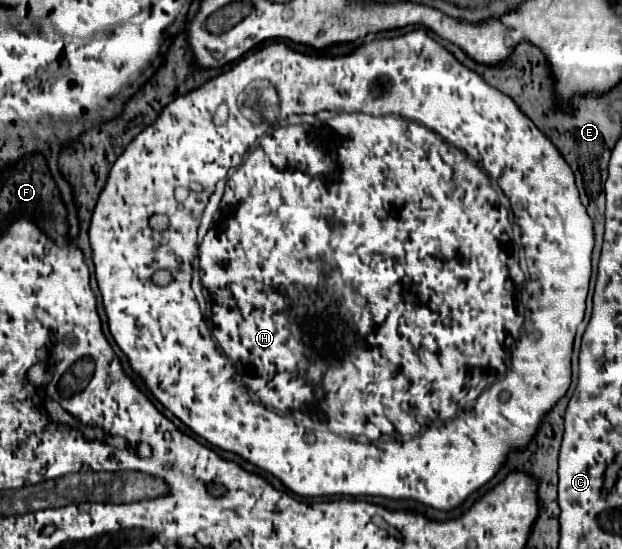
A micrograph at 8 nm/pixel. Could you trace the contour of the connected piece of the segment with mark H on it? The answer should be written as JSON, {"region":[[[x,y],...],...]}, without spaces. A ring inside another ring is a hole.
{"region":[[[418,28],[418,30],[412,30],[412,32],[406,32],[406,34],[402,34],[402,36],[394,36],[394,38],[374,38],[374,40],[370,40],[370,42],[364,42],[364,44],[360,44],[360,46],[358,46],[358,48],[354,48],[354,52],[350,52],[350,54],[342,54],[342,56],[326,56],[326,54],[306,54],[306,52],[298,52],[298,50],[296,50],[296,48],[292,48],[292,46],[290,46],[290,44],[286,44],[286,42],[274,42],[274,44],[268,44],[268,46],[262,46],[262,48],[260,48],[260,50],[254,50],[254,52],[252,52],[252,54],[248,54],[248,56],[246,56],[246,58],[242,58],[242,60],[240,60],[240,62],[238,62],[238,64],[236,64],[236,66],[234,66],[234,68],[232,68],[232,70],[228,70],[228,72],[222,72],[222,74],[218,74],[218,76],[214,76],[214,78],[210,78],[210,80],[208,80],[208,82],[204,82],[204,84],[202,84],[202,86],[200,86],[200,88],[196,88],[196,90],[190,90],[190,92],[188,92],[188,94],[184,94],[184,96],[180,96],[180,98],[176,98],[176,100],[174,100],[174,102],[170,102],[170,104],[168,104],[168,106],[166,106],[166,108],[164,108],[164,110],[162,110],[162,114],[160,114],[160,116],[158,116],[158,118],[156,118],[156,120],[154,120],[154,124],[150,124],[150,126],[148,126],[148,128],[146,128],[146,130],[142,130],[142,132],[140,132],[140,134],[138,134],[138,136],[136,136],[136,138],[134,138],[134,140],[132,140],[132,142],[130,142],[130,144],[128,144],[128,146],[126,146],[126,150],[124,150],[124,152],[122,152],[122,156],[120,156],[120,158],[118,158],[118,160],[116,160],[116,162],[114,162],[114,166],[112,166],[112,168],[110,168],[110,176],[108,176],[108,182],[112,182],[112,186],[120,186],[120,188],[124,188],[124,190],[128,190],[128,192],[126,192],[126,196],[124,196],[124,192],[122,192],[122,196],[100,196],[100,200],[104,200],[104,198],[108,198],[108,200],[110,200],[110,198],[112,198],[112,202],[98,202],[98,210],[94,210],[94,214],[92,214],[92,224],[90,224],[90,248],[92,248],[92,262],[94,262],[94,268],[96,268],[96,282],[98,282],[98,288],[100,288],[100,294],[102,294],[102,304],[104,304],[104,312],[106,312],[106,316],[108,316],[108,328],[110,328],[110,332],[112,332],[112,336],[114,336],[114,340],[116,340],[116,344],[118,344],[118,346],[120,346],[120,350],[122,350],[122,352],[124,352],[124,354],[126,354],[126,356],[128,356],[128,362],[130,362],[130,368],[132,368],[132,370],[134,370],[134,372],[136,372],[136,374],[138,374],[138,376],[140,376],[140,378],[142,378],[142,380],[144,380],[144,384],[146,384],[146,386],[148,386],[148,390],[150,390],[150,392],[152,392],[152,394],[154,394],[154,398],[156,398],[156,400],[158,400],[158,402],[160,402],[160,404],[162,404],[162,406],[164,406],[164,408],[166,408],[166,410],[170,410],[170,412],[172,412],[172,414],[174,414],[174,416],[176,416],[176,418],[178,418],[178,420],[180,420],[180,422],[182,422],[182,424],[184,424],[184,426],[188,426],[188,428],[190,428],[190,430],[192,430],[192,432],[194,432],[194,434],[198,434],[198,436],[200,436],[200,438],[204,438],[204,440],[206,440],[206,442],[208,442],[208,444],[212,444],[212,446],[216,446],[216,448],[222,448],[222,450],[226,450],[226,452],[232,452],[232,454],[238,454],[238,456],[242,456],[242,458],[244,458],[244,460],[246,460],[246,462],[250,462],[250,464],[252,464],[252,466],[258,466],[258,468],[260,468],[260,470],[264,470],[264,472],[268,472],[268,474],[272,474],[272,476],[276,476],[276,478],[278,478],[278,480],[280,480],[280,482],[282,482],[282,484],[284,484],[284,486],[286,486],[286,488],[288,488],[288,490],[292,490],[292,492],[294,492],[294,494],[298,494],[298,496],[304,496],[304,498],[318,498],[318,496],[382,496],[382,498],[388,498],[388,500],[414,500],[414,502],[420,502],[420,504],[426,504],[426,506],[432,506],[432,508],[436,508],[436,510],[444,510],[444,512],[450,512],[450,510],[454,510],[454,508],[458,508],[458,506],[460,506],[460,504],[462,504],[462,502],[464,502],[464,500],[466,500],[466,498],[468,498],[468,496],[470,496],[470,494],[474,494],[474,492],[476,492],[476,490],[478,490],[478,488],[482,488],[482,486],[484,486],[484,484],[488,484],[488,482],[490,482],[490,480],[492,480],[492,478],[494,478],[494,476],[496,476],[496,474],[498,474],[498,470],[500,470],[500,468],[502,468],[502,466],[504,466],[504,464],[506,464],[506,460],[508,460],[508,454],[510,454],[510,452],[514,452],[514,450],[520,450],[520,448],[524,448],[524,446],[526,446],[526,444],[528,444],[528,440],[532,440],[532,436],[536,436],[536,428],[540,428],[540,420],[544,420],[544,416],[546,416],[546,414],[548,414],[548,412],[550,412],[550,410],[552,410],[552,408],[554,408],[554,406],[556,406],[556,404],[558,404],[558,400],[560,400],[560,398],[564,398],[564,394],[566,394],[566,392],[568,392],[568,388],[570,388],[570,356],[572,356],[572,344],[574,344],[574,336],[576,336],[576,328],[578,328],[578,324],[580,324],[580,322],[582,322],[582,318],[584,318],[584,308],[586,308],[586,294],[588,294],[588,282],[590,282],[590,272],[592,272],[592,248],[594,248],[594,228],[592,228],[592,218],[588,218],[588,212],[584,212],[584,204],[580,204],[580,192],[576,192],[576,178],[574,178],[574,176],[572,176],[572,170],[570,170],[570,168],[568,168],[568,164],[566,164],[566,160],[564,160],[564,158],[562,158],[562,156],[560,156],[560,152],[556,152],[556,148],[554,148],[554,144],[552,144],[552,142],[548,142],[548,138],[546,138],[546,136],[544,136],[544,134],[542,134],[542,132],[540,132],[540,130],[538,130],[538,128],[536,128],[536,124],[532,124],[532,120],[528,120],[528,116],[522,116],[522,112],[520,112],[520,108],[516,108],[516,102],[512,102],[512,100],[510,100],[510,96],[504,96],[504,92],[500,92],[500,90],[496,90],[496,88],[490,88],[490,84],[488,84],[488,82],[486,82],[486,80],[484,80],[484,78],[482,78],[482,76],[480,76],[480,74],[476,74],[476,72],[474,72],[474,70],[470,70],[470,68],[468,68],[468,66],[464,66],[464,64],[462,64],[462,62],[460,62],[460,60],[456,60],[456,58],[454,58],[454,56],[452,56],[452,54],[450,54],[450,52],[448,52],[448,50],[446,50],[446,48],[444,48],[444,46],[440,46],[440,44],[438,44],[438,42],[436,42],[436,40],[434,40],[434,38],[432,38],[432,36],[430,36],[430,34],[428,34],[428,32],[426,32],[426,30],[424,30],[424,28]],[[244,80],[248,80],[248,82],[252,82],[252,80],[268,80],[268,82],[270,82],[270,84],[272,84],[272,86],[274,86],[274,88],[276,88],[276,92],[278,92],[278,98],[280,98],[280,118],[286,118],[286,116],[290,116],[290,114],[316,114],[316,112],[320,112],[320,110],[334,110],[334,112],[336,112],[336,114],[334,114],[334,118],[332,118],[332,126],[322,126],[322,128],[318,128],[318,126],[308,126],[308,124],[298,124],[298,126],[292,126],[292,124],[290,124],[290,126],[278,126],[278,128],[272,128],[272,126],[270,126],[270,124],[268,124],[268,122],[266,122],[266,124],[264,124],[264,122],[262,122],[262,124],[254,124],[254,122],[250,122],[250,120],[248,120],[248,118],[246,118],[246,116],[242,116],[242,112],[240,112],[240,108],[238,108],[238,102],[236,102],[236,100],[238,100],[238,96],[236,96],[236,94],[234,94],[234,90],[244,90]],[[220,106],[226,106],[226,108],[228,108],[228,118],[226,118],[226,120],[224,120],[224,122],[220,122],[220,124],[216,124],[216,122],[214,122],[214,116],[216,116],[216,114],[218,114],[218,110],[220,110]],[[232,166],[236,166],[236,170],[233,170],[233,171],[234,171],[234,174],[232,174],[232,176],[230,176],[230,178],[229,178],[229,177],[228,177],[228,176],[227,176],[227,177],[225,177],[225,178],[224,178],[224,176],[226,176],[226,174],[228,174],[228,170],[230,170],[230,168],[232,168]],[[488,174],[492,174],[492,178],[494,178],[494,180],[496,180],[496,182],[498,182],[498,186],[500,186],[500,188],[502,188],[502,190],[504,190],[504,194],[506,194],[506,196],[508,196],[508,200],[510,200],[510,208],[512,208],[512,214],[514,214],[514,218],[516,218],[516,222],[518,222],[518,224],[520,224],[520,228],[522,228],[522,244],[524,244],[524,252],[526,252],[526,262],[528,262],[528,280],[544,280],[544,282],[546,282],[546,284],[548,284],[548,288],[544,288],[544,296],[530,296],[530,312],[532,312],[532,316],[530,316],[530,322],[526,322],[526,326],[524,326],[524,306],[522,306],[522,304],[520,304],[520,300],[518,300],[518,290],[520,290],[520,280],[524,280],[524,272],[522,272],[522,268],[520,268],[520,264],[518,264],[518,256],[516,256],[516,254],[514,254],[514,248],[512,248],[512,240],[506,240],[506,242],[504,242],[504,234],[506,234],[506,224],[504,224],[504,206],[502,206],[502,204],[500,204],[500,198],[498,198],[498,192],[496,192],[496,190],[494,190],[494,186],[492,186],[492,180],[490,180],[490,176],[488,176]],[[154,214],[166,214],[166,216],[168,216],[168,218],[170,218],[170,230],[166,230],[166,232],[164,232],[164,234],[162,234],[162,232],[154,232],[154,230],[152,230],[152,228],[150,228],[150,224],[148,224],[148,220],[150,220],[150,216],[154,216]],[[211,225],[212,225],[212,232],[214,232],[214,236],[205,236],[205,235],[206,235],[206,233],[207,233],[207,232],[208,232],[208,231],[209,231],[209,230],[210,230],[210,228],[211,228]],[[196,228],[198,228],[198,231],[197,231],[197,233],[198,233],[198,235],[197,235],[197,245],[199,245],[199,244],[200,244],[200,243],[201,243],[201,242],[202,242],[202,244],[200,244],[200,246],[198,246],[198,259],[197,259],[197,258],[196,258],[196,259],[195,259],[195,260],[194,260],[194,262],[193,262],[193,270],[194,270],[194,272],[193,272],[193,277],[192,277],[192,288],[190,288],[190,282],[188,282],[188,280],[190,280],[190,278],[186,278],[186,276],[176,276],[176,278],[174,278],[174,280],[176,280],[176,282],[170,282],[170,284],[168,284],[168,286],[166,286],[166,288],[168,288],[168,290],[166,290],[166,288],[162,288],[162,286],[156,286],[156,284],[154,284],[154,282],[152,282],[152,274],[154,274],[154,272],[156,272],[156,270],[158,270],[158,268],[168,268],[168,260],[188,260],[188,256],[190,256],[190,258],[192,258],[192,256],[194,256],[194,252],[190,252],[190,254],[188,254],[188,252],[184,252],[184,246],[188,246],[188,242],[190,242],[190,246],[192,246],[192,250],[194,250],[194,236],[196,236]],[[170,234],[184,234],[184,236],[186,236],[186,234],[188,234],[188,236],[190,236],[190,238],[192,238],[192,240],[188,240],[188,238],[186,238],[186,240],[180,240],[180,244],[178,244],[178,242],[172,242],[172,244],[166,244],[166,240],[168,240],[168,236],[170,236]],[[201,280],[226,280],[226,302],[224,302],[224,314],[216,314],[216,316],[212,316],[212,320],[210,320],[210,328],[208,328],[208,324],[206,324],[206,320],[204,320],[204,316],[202,316],[202,312],[203,312],[203,314],[206,314],[206,313],[207,313],[207,311],[206,311],[206,310],[207,310],[207,309],[208,309],[208,303],[207,303],[207,302],[206,302],[206,301],[198,301],[198,302],[196,302],[196,298],[197,298],[197,300],[199,300],[199,299],[202,299],[202,286],[201,286],[201,283],[200,283],[200,281],[201,281]],[[318,334],[320,334],[320,364],[322,364],[322,360],[324,360],[324,362],[326,362],[326,366],[328,366],[328,364],[330,364],[330,366],[332,366],[332,364],[334,364],[334,356],[336,356],[336,374],[328,374],[328,372],[326,372],[326,370],[320,370],[320,376],[314,376],[314,374],[310,374],[310,366],[312,366],[312,364],[316,364],[316,362],[318,362],[318,350],[316,350],[316,342],[318,342]],[[504,390],[510,390],[510,400],[506,400],[506,402],[502,402],[502,400],[500,400],[500,392],[504,392]],[[312,414],[320,414],[320,416],[322,416],[322,414],[324,414],[324,418],[328,418],[328,420],[326,420],[326,424],[314,424],[314,422],[312,422]],[[308,434],[314,434],[314,442],[308,442]]]}

